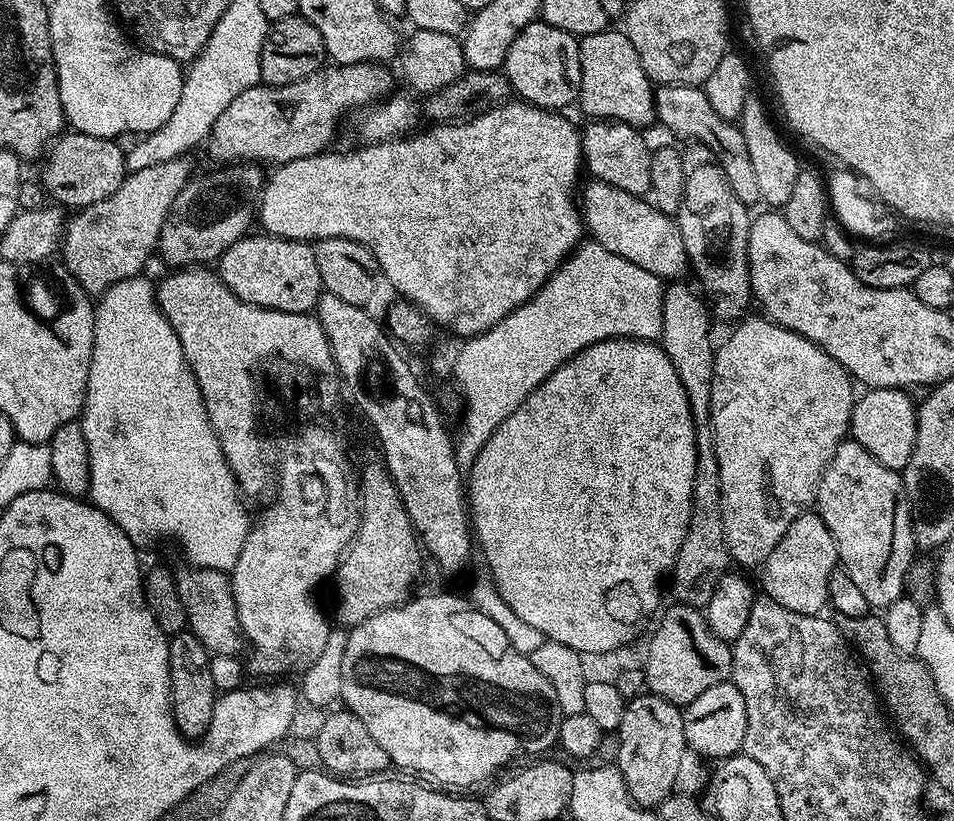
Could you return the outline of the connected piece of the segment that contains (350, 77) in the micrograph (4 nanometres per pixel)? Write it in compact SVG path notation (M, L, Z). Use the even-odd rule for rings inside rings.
M380 62L333 63L321 66L308 77L289 85L259 83L250 90L242 90L242 94L222 110L218 122L214 122L206 141L208 156L220 166L252 161L279 166L331 149L332 139L340 128L340 119L347 112L378 104L393 91L392 72L388 68L391 67Z

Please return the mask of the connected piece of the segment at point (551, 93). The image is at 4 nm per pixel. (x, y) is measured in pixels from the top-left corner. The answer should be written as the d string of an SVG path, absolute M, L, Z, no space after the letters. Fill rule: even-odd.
M543 22L531 24L514 38L514 42L510 42L502 71L508 78L511 91L519 99L539 108L564 110L567 104L575 105L580 99L580 41L558 26Z

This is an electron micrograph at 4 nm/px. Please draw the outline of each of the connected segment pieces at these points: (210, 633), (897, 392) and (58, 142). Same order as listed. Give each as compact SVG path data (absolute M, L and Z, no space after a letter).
M184 566L181 572L175 573L175 578L182 606L186 610L187 627L204 643L209 653L212 656L234 656L243 653L246 641L236 617L238 606L234 602L229 573Z
M870 388L861 391L852 405L850 436L860 443L866 451L874 454L882 466L903 473L916 441L917 405L907 391L902 388Z
M75 130L57 136L43 157L44 169L38 173L45 193L51 199L53 196L57 205L71 210L79 210L94 202L102 202L102 198L110 198L114 190L122 186L126 175L126 152L116 144L119 143L115 139L98 138L94 134L82 134Z

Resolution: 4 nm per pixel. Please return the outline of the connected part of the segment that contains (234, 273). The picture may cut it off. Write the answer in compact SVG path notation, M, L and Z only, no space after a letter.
M244 235L220 256L218 275L221 282L247 304L283 312L311 313L322 295L313 245L303 240L287 240L281 236L252 235Z

